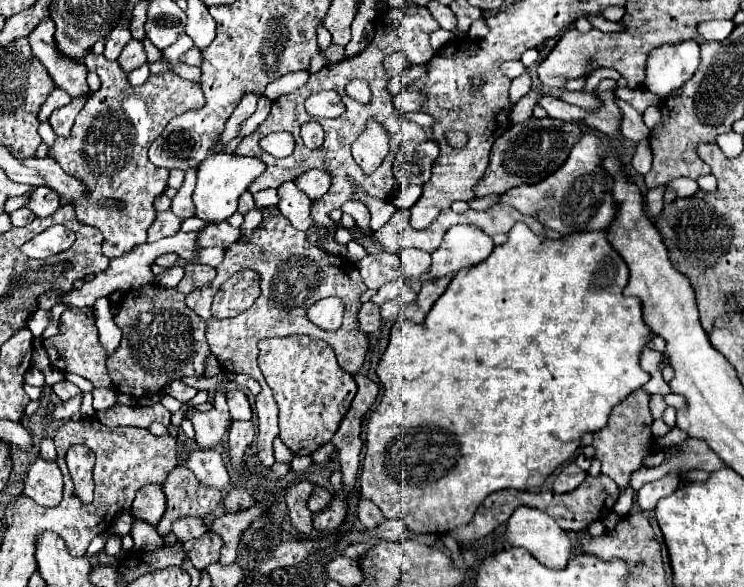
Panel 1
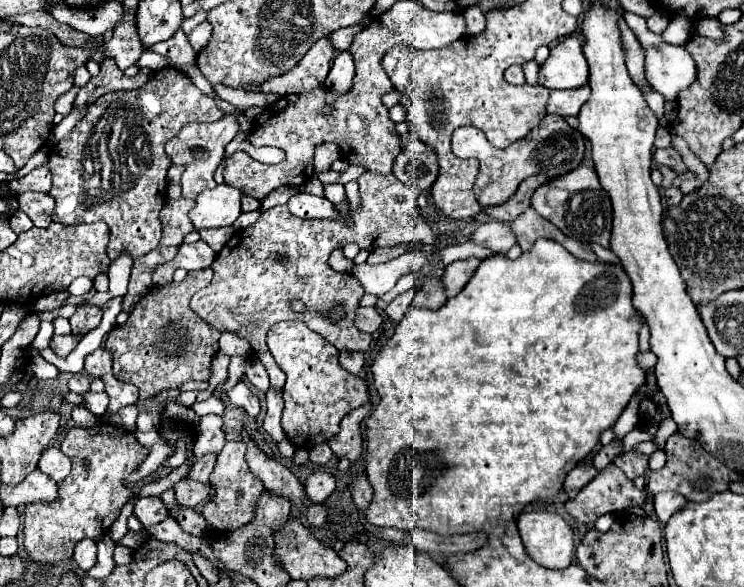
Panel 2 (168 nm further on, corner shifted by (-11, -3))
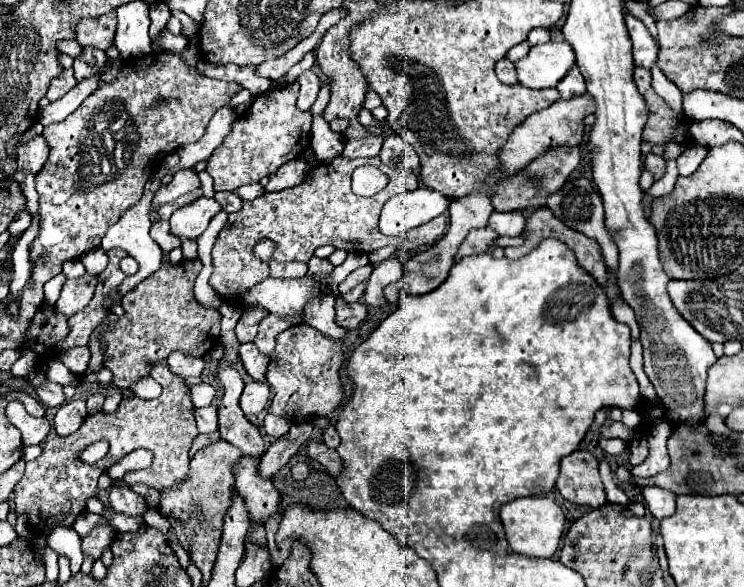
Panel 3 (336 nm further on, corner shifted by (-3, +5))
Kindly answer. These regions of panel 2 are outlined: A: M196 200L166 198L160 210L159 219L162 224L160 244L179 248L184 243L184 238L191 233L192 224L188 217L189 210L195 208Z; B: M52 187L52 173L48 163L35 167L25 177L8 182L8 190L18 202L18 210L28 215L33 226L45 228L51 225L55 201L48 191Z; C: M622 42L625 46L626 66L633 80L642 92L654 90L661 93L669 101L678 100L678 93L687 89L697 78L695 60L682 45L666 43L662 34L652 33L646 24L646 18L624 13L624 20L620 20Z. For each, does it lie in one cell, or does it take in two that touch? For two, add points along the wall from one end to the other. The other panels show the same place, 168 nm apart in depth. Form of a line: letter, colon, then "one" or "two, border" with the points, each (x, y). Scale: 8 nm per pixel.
A: one
B: two, border (47, 193), (24, 190), (15, 197)
C: two, border (624, 20), (643, 51), (643, 74), (653, 89)

